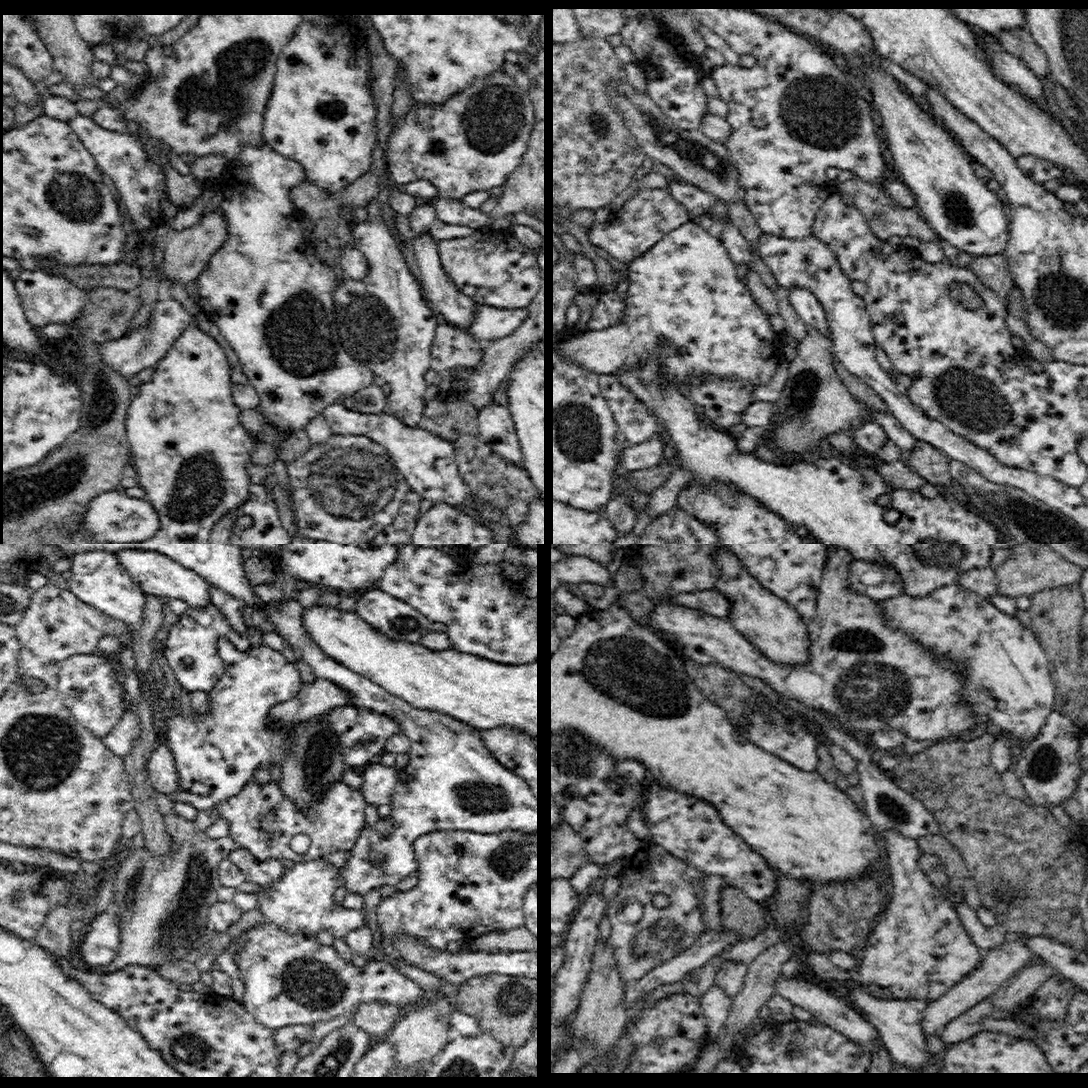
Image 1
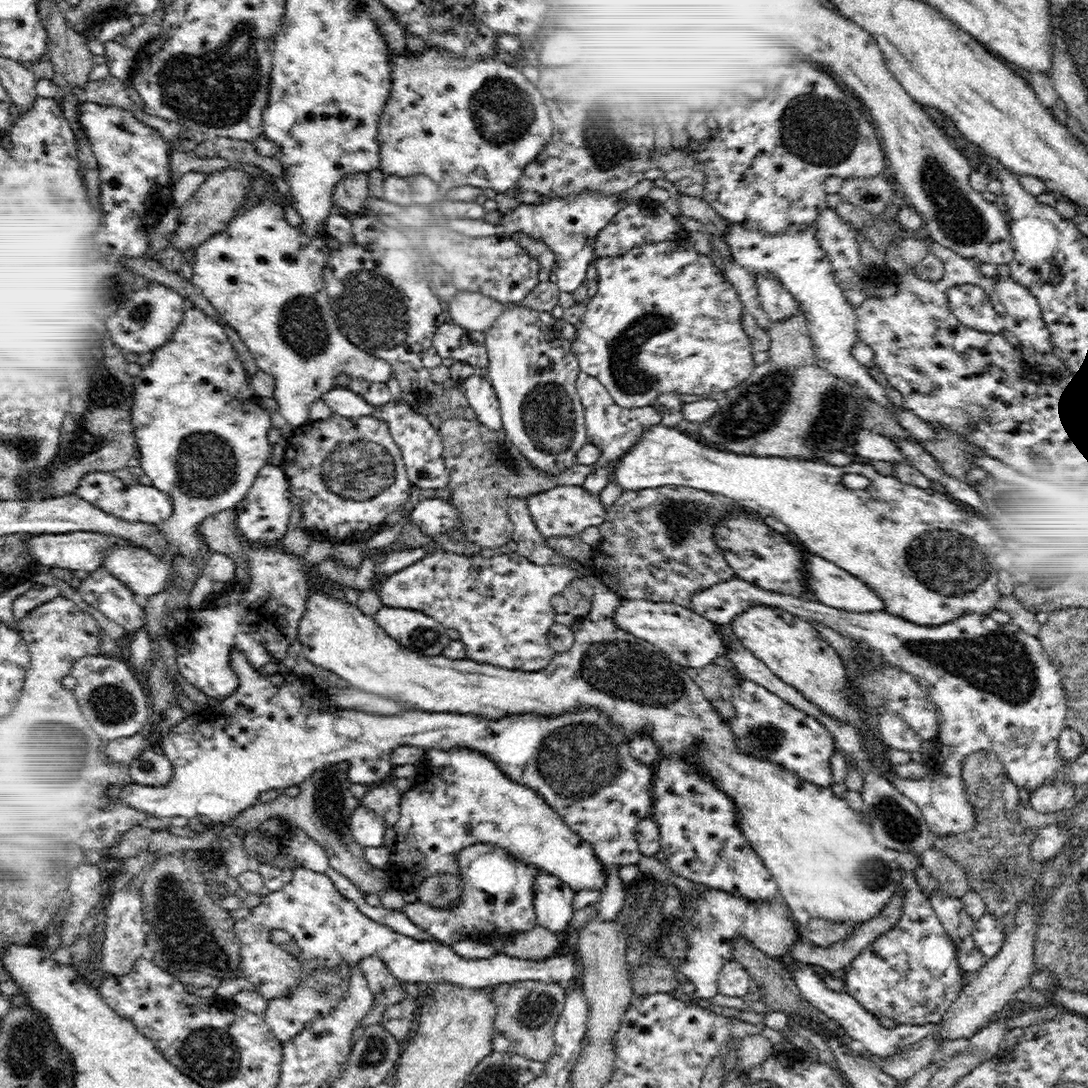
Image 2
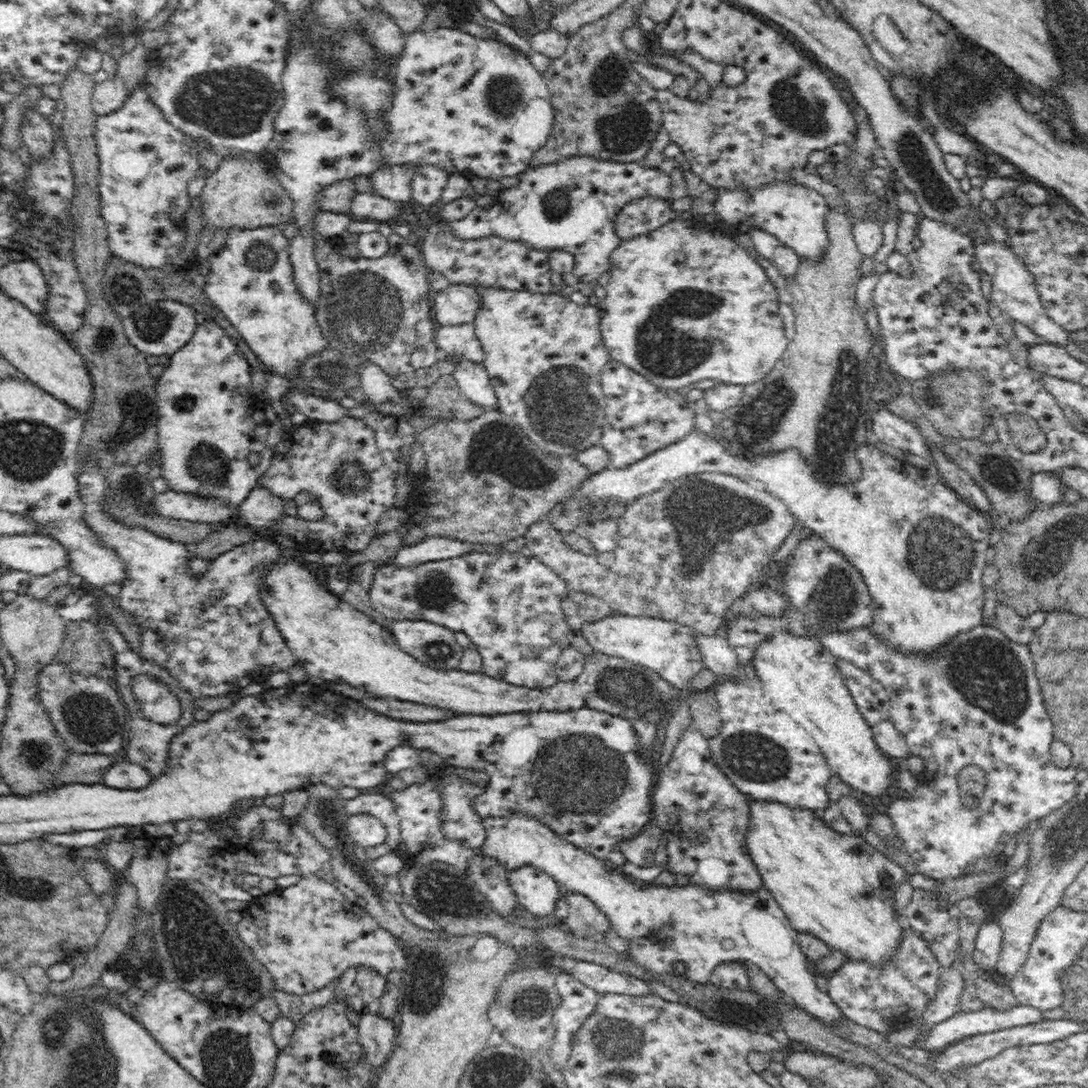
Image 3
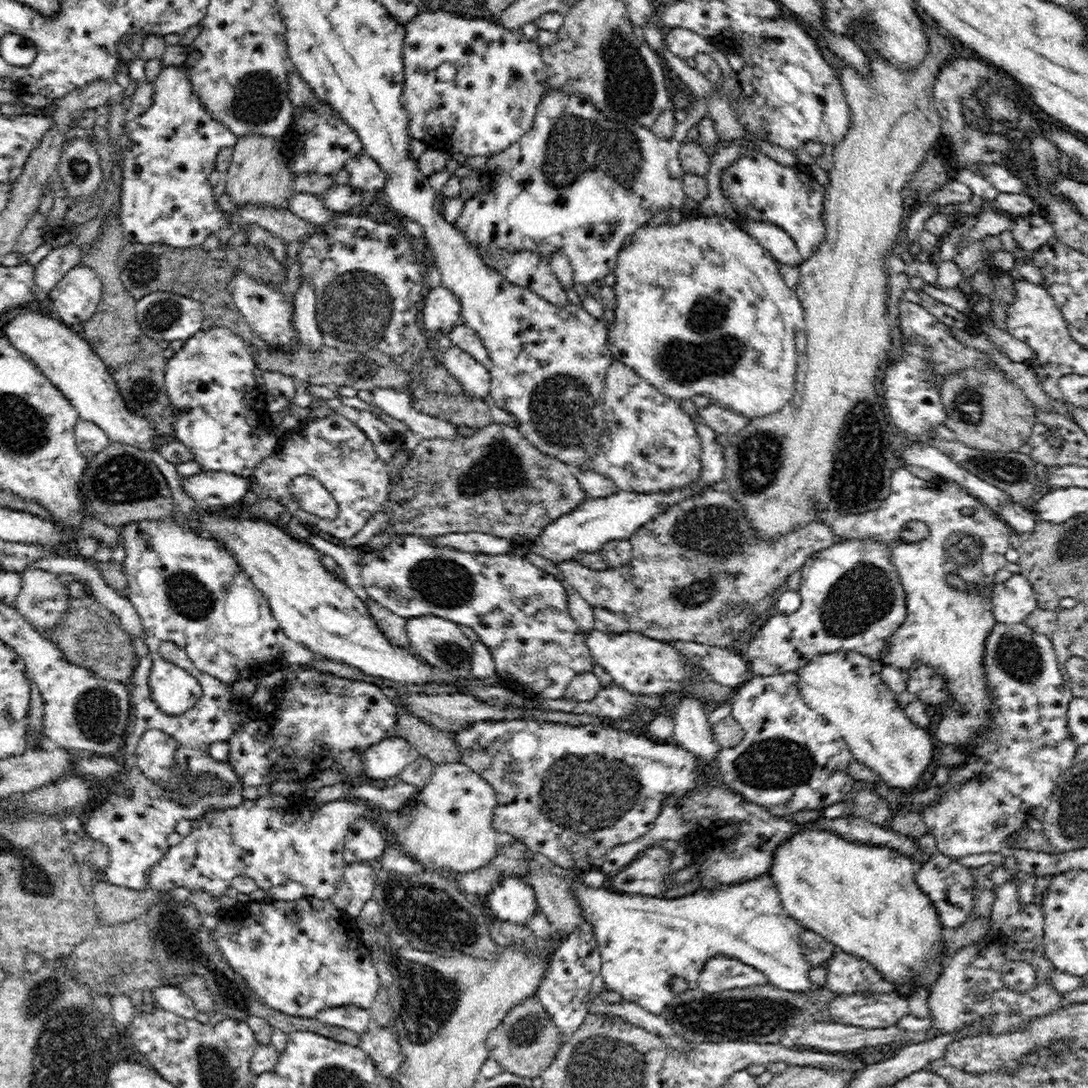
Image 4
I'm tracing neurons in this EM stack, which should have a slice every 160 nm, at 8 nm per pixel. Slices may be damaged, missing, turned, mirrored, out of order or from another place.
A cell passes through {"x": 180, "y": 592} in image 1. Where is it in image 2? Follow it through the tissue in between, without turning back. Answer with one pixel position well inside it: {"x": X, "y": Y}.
{"x": 145, "y": 574}

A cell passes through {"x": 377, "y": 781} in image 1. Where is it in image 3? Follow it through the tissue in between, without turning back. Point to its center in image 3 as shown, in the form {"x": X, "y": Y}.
{"x": 380, "y": 805}

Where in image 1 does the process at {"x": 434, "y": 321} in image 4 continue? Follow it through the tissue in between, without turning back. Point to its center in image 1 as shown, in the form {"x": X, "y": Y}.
{"x": 489, "y": 324}

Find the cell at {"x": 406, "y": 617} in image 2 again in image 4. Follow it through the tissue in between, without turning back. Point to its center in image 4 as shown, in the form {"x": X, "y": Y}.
{"x": 437, "y": 641}

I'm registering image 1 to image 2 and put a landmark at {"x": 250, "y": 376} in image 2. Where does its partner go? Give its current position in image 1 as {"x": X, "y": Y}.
{"x": 249, "y": 391}

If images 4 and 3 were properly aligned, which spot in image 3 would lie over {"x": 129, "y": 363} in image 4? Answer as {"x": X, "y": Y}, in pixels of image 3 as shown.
{"x": 128, "y": 379}

